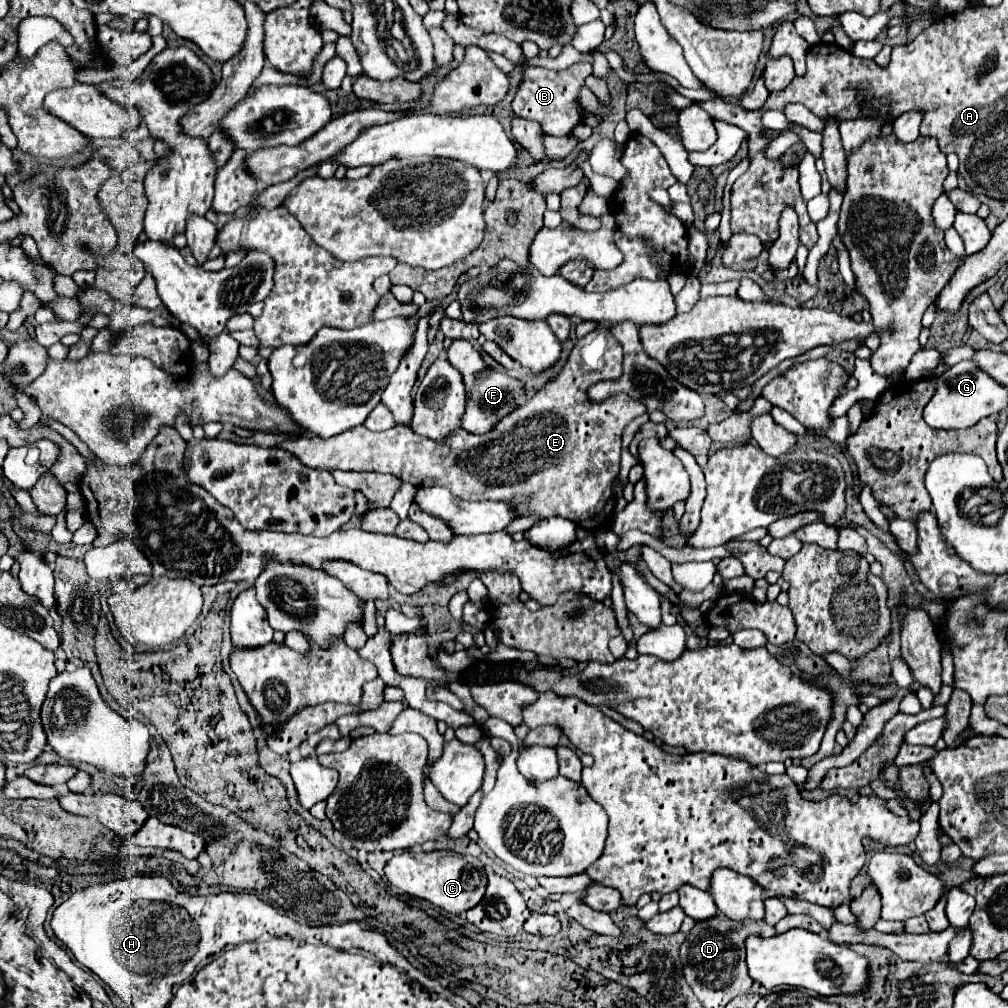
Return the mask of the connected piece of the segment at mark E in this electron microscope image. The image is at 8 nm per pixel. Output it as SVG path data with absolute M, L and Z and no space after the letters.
M597 327L575 343L563 369L557 373L555 379L547 381L531 399L527 399L525 405L517 407L493 431L485 435L473 435L465 429L455 429L443 441L433 441L429 437L417 435L409 425L395 425L389 431L381 433L369 431L365 425L359 425L329 439L317 435L301 435L297 441L283 443L281 449L297 455L297 459L301 459L301 463L305 463L307 467L327 471L343 469L391 473L407 483L413 483L415 487L447 487L463 501L509 499L511 503L521 503L523 513L535 513L541 515L541 519L559 515L591 531L609 529L613 523L615 505L611 483L619 473L623 429L629 421L645 413L645 405L637 403L635 399L629 399L629 395L619 395L601 403L593 403L587 399L585 391L589 385L601 379L615 379L617 375L621 375L621 359L623 349L617 339L613 339L609 331L605 331L605 327Z

